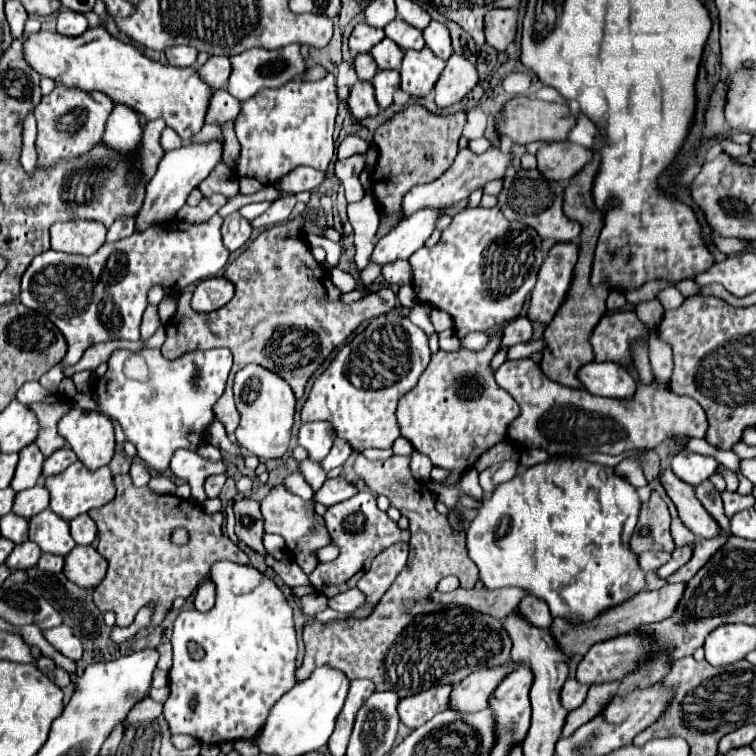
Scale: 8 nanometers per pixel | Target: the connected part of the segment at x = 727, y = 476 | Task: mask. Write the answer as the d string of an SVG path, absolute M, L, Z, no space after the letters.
M719 465L717 473L719 473L719 475L721 475L723 479L725 479L725 483L727 483L727 489L725 489L725 491L737 491L737 485L739 485L739 479L737 479L735 471L731 471L731 469L727 469L727 467Z

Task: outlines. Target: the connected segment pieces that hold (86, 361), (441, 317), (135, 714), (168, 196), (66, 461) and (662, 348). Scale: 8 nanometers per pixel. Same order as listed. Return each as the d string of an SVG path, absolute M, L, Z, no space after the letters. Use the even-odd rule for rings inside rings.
M107 341L107 343L97 343L91 345L85 355L81 357L81 361L69 369L65 369L65 377L71 377L77 371L95 371L101 363L107 363L111 353L117 349L129 349L129 351L137 351L137 345L131 341Z
M433 309L433 313L431 313L431 321L433 321L437 333L441 333L441 331L453 327L453 319L449 317L449 313L445 313L445 311L441 311L441 309Z
M149 697L149 699L137 703L137 705L129 711L127 721L129 721L129 723L137 723L137 721L145 721L145 719L147 719L147 721L153 721L155 717L161 715L161 711L163 711L163 703L157 703L157 701L153 701L153 699Z
M213 139L207 143L185 143L181 149L167 151L165 157L161 159L155 177L147 185L145 193L145 203L141 211L137 213L137 231L147 229L155 223L163 223L167 219L173 219L177 211L185 205L189 193L209 177L209 173L215 169L215 165L221 161L223 155L223 141Z
M63 447L59 451L55 451L53 455L49 455L43 463L43 479L51 477L51 475L57 475L61 471L65 471L71 463L77 461L77 455L69 449L69 447Z
M653 331L651 339L649 339L649 359L653 361L653 373L657 377L657 383L655 385L639 385L633 401L617 401L617 399L607 399L607 397L595 397L583 389L569 389L569 387L557 385L555 381L549 381L547 377L543 379L541 389L533 389L531 377L539 375L539 365L533 359L505 361L495 371L495 379L507 393L511 393L511 397L521 407L521 415L507 429L507 439L511 439L521 449L543 449L551 455L555 455L555 453L583 453L585 455L585 453L595 453L595 451L601 451L607 455L619 455L627 449L653 449L671 437L705 439L707 417L705 417L705 411L701 409L701 405L689 397L669 393L663 387L671 377L673 355L671 355L671 347L657 337L657 331Z

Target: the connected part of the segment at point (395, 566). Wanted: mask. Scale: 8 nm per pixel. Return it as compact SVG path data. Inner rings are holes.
M393 545L373 559L369 571L357 581L357 587L365 593L365 605L357 607L351 615L347 615L347 619L365 619L373 613L385 591L405 567L407 553L407 545Z

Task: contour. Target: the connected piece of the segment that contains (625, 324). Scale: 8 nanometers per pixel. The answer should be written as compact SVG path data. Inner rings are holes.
M635 311L607 313L591 335L595 361L615 361L635 373L631 359L631 341L645 335L645 325Z

